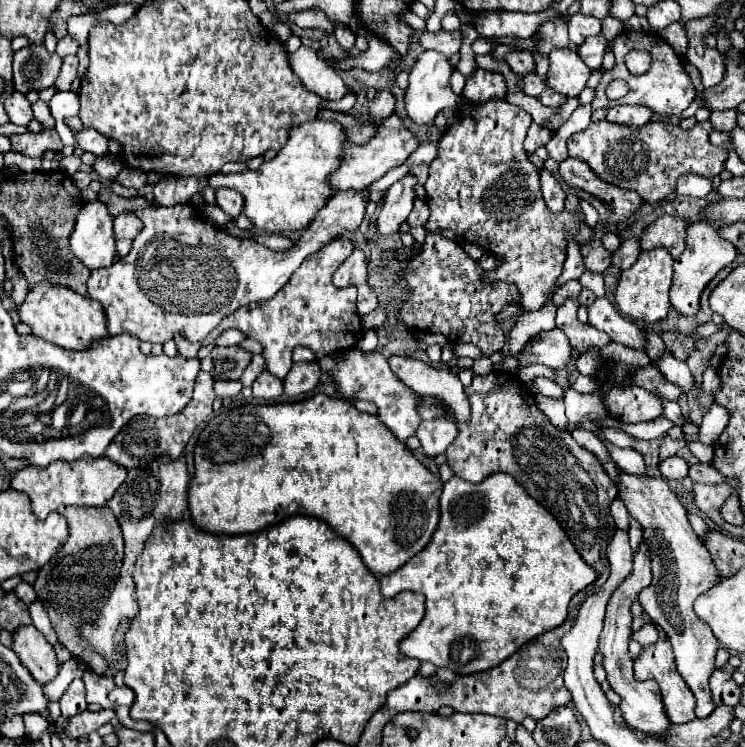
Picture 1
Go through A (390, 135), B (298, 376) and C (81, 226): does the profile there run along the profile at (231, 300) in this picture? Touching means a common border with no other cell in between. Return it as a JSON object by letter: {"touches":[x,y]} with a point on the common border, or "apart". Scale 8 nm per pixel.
{"A":{"touches":[349,191]},"B":"apart","C":{"touches":[103,267]}}

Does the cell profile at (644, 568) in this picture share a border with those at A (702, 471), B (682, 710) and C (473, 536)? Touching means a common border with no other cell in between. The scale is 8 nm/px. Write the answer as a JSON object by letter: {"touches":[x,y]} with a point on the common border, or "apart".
{"A":"apart","B":{"touches":[658,689]},"C":"apart"}

